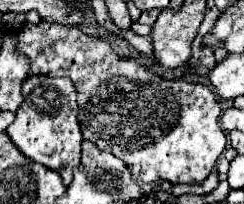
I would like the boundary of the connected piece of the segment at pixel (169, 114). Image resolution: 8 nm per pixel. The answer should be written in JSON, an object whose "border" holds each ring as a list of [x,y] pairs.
{"border":[[[57,22],[25,24],[19,32],[19,50],[29,56],[31,72],[45,76],[65,76],[71,78],[79,92],[79,124],[83,138],[91,140],[99,150],[113,152],[125,162],[131,176],[141,182],[155,182],[159,178],[173,184],[203,182],[213,170],[217,158],[225,150],[227,138],[219,126],[221,106],[211,88],[203,84],[189,84],[185,80],[167,80],[151,70],[139,66],[137,62],[119,58],[111,46],[99,38],[91,38],[77,28],[61,26]]]}

